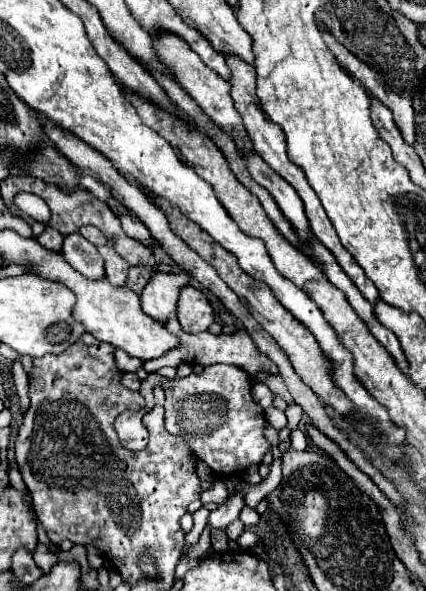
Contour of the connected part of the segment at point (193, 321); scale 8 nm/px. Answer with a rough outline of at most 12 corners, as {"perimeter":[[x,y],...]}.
{"perimeter":[[185,286],[177,318],[185,332],[199,334],[215,314],[199,288]]}

